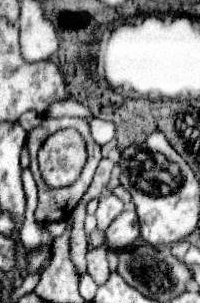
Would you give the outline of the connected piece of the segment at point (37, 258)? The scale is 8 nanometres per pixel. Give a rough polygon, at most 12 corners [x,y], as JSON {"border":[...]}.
{"border":[[49,248],[25,250],[29,272],[41,268],[49,254]]}

